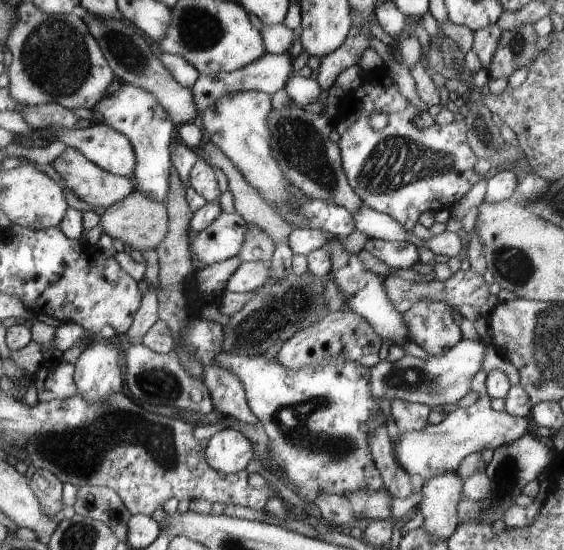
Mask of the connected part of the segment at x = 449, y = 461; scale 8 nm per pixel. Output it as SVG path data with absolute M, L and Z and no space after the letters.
M480 369L470 383L471 388L480 393L478 401L471 407L453 407L446 411L446 417L437 425L428 425L421 431L400 431L399 438L392 442L392 451L398 465L408 475L418 475L422 479L430 479L440 473L457 471L460 463L471 455L484 449L498 449L502 445L514 443L528 432L529 418L520 418L508 413L498 413L491 407L491 399L486 390L488 371Z

